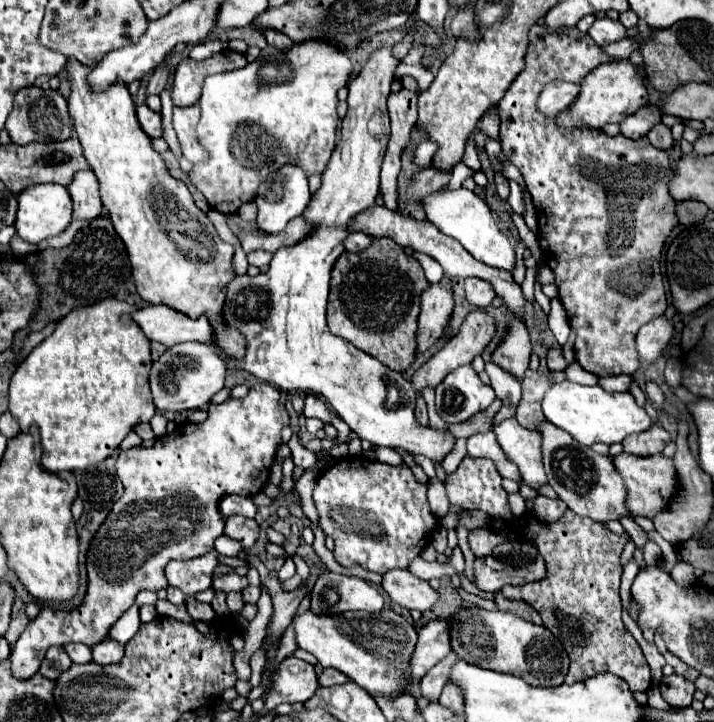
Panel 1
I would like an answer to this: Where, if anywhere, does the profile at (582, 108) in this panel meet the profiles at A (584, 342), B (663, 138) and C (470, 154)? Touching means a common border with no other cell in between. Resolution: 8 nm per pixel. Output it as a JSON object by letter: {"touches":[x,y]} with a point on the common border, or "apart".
{"A":{"touches":[575,130]},"B":"apart","C":"apart"}

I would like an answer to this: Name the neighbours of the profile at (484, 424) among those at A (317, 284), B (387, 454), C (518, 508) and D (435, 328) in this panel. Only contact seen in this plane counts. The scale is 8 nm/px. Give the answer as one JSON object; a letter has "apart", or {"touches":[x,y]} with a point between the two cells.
{"A":{"touches":[451,433]},"B":"apart","C":"apart","D":"apart"}

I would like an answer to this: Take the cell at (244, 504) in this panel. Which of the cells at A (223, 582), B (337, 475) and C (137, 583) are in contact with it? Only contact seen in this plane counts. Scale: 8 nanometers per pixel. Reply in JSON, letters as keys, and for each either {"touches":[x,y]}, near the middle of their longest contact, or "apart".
{"A":"apart","B":"apart","C":{"touches":[226,495]}}

